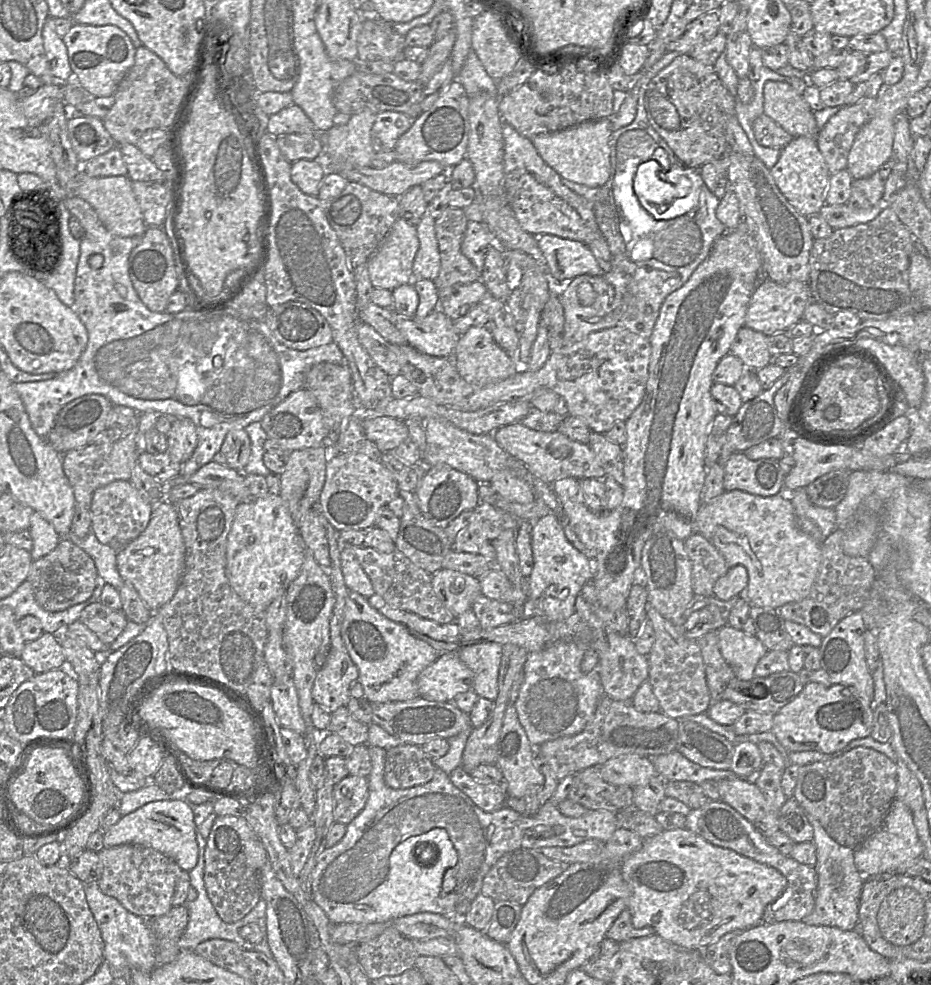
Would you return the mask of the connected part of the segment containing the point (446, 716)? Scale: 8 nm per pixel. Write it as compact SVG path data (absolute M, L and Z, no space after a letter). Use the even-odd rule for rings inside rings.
M423 698L408 701L394 701L387 703L372 703L374 724L381 726L387 733L404 743L422 746L434 738L449 739L465 731L472 731L469 714L461 711L453 702L435 702Z

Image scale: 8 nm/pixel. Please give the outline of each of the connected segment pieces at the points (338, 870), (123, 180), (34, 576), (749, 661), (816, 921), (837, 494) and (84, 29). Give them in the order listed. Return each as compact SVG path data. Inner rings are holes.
M368 746L372 769L367 777L369 796L366 805L346 825L345 836L319 855L311 873L311 898L332 924L382 922L423 912L453 915L460 903L471 903L481 892L485 875L504 854L521 848L572 847L589 839L606 842L621 827L616 812L587 810L580 817L568 817L549 800L533 815L521 814L506 805L497 811L485 812L438 768L433 779L424 785L393 789L384 781L386 750ZM420 845L424 847L419 853L433 859L432 862L419 860L416 849Z
M81 170L81 180L74 191L65 191L67 197L79 197L95 210L99 220L112 234L119 237L142 236L147 229L139 203L128 176L90 177Z
M67 538L44 557L33 560L26 580L31 584L38 605L49 612L63 611L88 600L97 586L97 569L93 560Z
M729 624L719 628L718 643L725 661L733 669L736 677L750 680L758 661L768 649L756 636L751 636Z
M808 816L813 826L813 841L816 847L817 891L813 911L802 922L812 926L829 926L842 930L854 930L858 926L859 904L863 885L866 881L856 867L855 851L841 846L824 830L818 820Z
M834 470L815 479L805 487L811 503L818 507L834 508L846 495L851 471Z
M74 23L62 37L67 51L73 79L91 96L114 95L123 78L134 64L137 48L128 35L114 25L92 26Z

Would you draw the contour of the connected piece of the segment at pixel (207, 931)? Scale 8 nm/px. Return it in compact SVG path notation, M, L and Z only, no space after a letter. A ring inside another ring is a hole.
M196 828L196 839L199 848L198 862L196 866L191 871L189 871L189 876L190 876L190 884L197 891L198 896L196 900L190 902L186 901L182 905L185 906L188 910L189 921L184 933L182 934L178 942L178 946L180 947L181 950L183 949L194 950L194 948L203 941L214 938L225 939L236 942L237 944L242 946L244 950L259 951L269 957L273 957L267 940L265 900L261 899L258 902L258 904L241 920L235 923L227 923L223 921L216 912L215 908L213 907L206 891L206 887L204 883L204 851L206 847L206 838L204 838L197 831L197 828ZM250 923L256 923L260 927L262 940L259 943L252 943L247 938L241 935L241 929Z

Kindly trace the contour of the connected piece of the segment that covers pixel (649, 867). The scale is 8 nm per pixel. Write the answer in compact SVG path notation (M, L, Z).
M687 828L662 830L659 834L645 839L641 849L629 855L623 861L622 876L631 891L627 909L631 913L632 925L636 929L651 927L654 929L655 935L688 950L703 950L709 945L716 943L727 933L745 931L758 925L762 921L767 906L779 897L787 887L786 878L777 869L742 856L731 849L714 845Z

